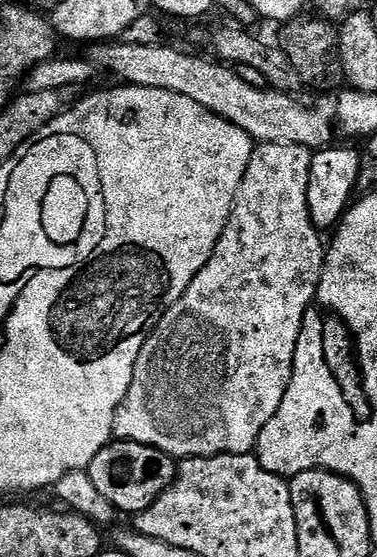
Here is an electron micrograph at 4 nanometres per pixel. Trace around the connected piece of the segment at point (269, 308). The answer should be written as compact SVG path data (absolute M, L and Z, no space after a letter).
M282 143L257 144L250 155L250 163L246 167L246 175L242 175L242 183L236 192L236 201L232 204L232 214L202 271L186 287L186 295L174 303L154 327L154 331L146 339L142 351L138 351L138 363L134 363L134 379L130 379L130 391L126 391L126 399L116 409L114 415L113 434L121 441L133 441L154 447L158 451L166 451L171 457L217 457L223 453L252 453L256 448L258 435L262 435L262 427L274 419L286 391L290 387L292 368L294 367L294 351L298 347L300 332L304 326L304 316L313 308L316 292L324 270L324 254L326 241L323 241L321 230L314 227L310 219L310 211L306 203L306 191L310 183L310 163L313 150L305 145L283 145Z

